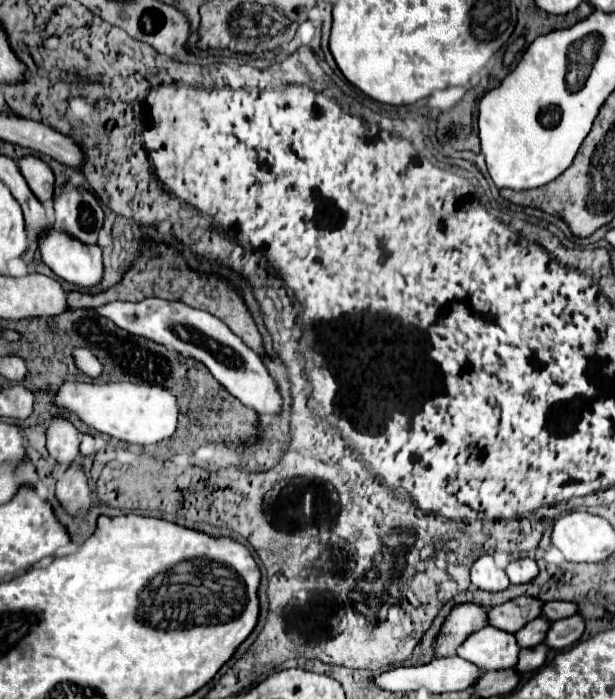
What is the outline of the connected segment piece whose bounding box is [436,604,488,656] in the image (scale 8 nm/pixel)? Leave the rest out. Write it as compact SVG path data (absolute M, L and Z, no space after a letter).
M478 604L454 606L446 624L442 626L442 634L436 640L438 656L454 656L458 644L466 640L466 634L486 626L486 608Z

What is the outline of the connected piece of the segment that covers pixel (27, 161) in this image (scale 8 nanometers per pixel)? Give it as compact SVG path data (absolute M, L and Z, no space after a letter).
M22 156L18 160L18 166L20 166L20 172L26 178L30 190L36 194L36 198L40 202L52 200L52 194L54 194L54 174L48 168L48 164L44 164L36 156Z

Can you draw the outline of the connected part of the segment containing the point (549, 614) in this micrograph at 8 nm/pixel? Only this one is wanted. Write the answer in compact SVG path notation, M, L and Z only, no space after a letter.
M546 602L542 606L542 618L546 618L548 622L554 622L554 620L562 620L562 618L568 618L576 614L576 604L570 604L570 602Z

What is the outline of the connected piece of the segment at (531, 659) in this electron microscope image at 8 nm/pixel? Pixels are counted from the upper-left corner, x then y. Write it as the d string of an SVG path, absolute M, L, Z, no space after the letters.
M538 644L538 646L534 646L534 648L520 650L520 658L518 658L518 664L514 666L514 670L516 670L518 674L536 670L536 668L540 668L540 666L544 664L546 654L548 654L548 648L546 648L544 644Z

